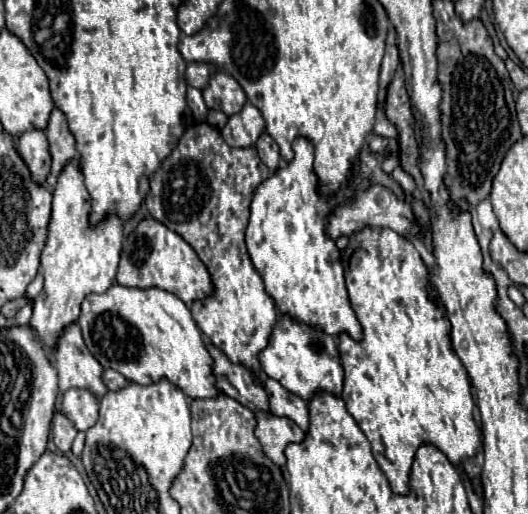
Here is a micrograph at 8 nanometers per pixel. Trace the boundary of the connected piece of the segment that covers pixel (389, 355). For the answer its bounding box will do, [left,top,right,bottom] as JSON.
[339,226,479,494]

